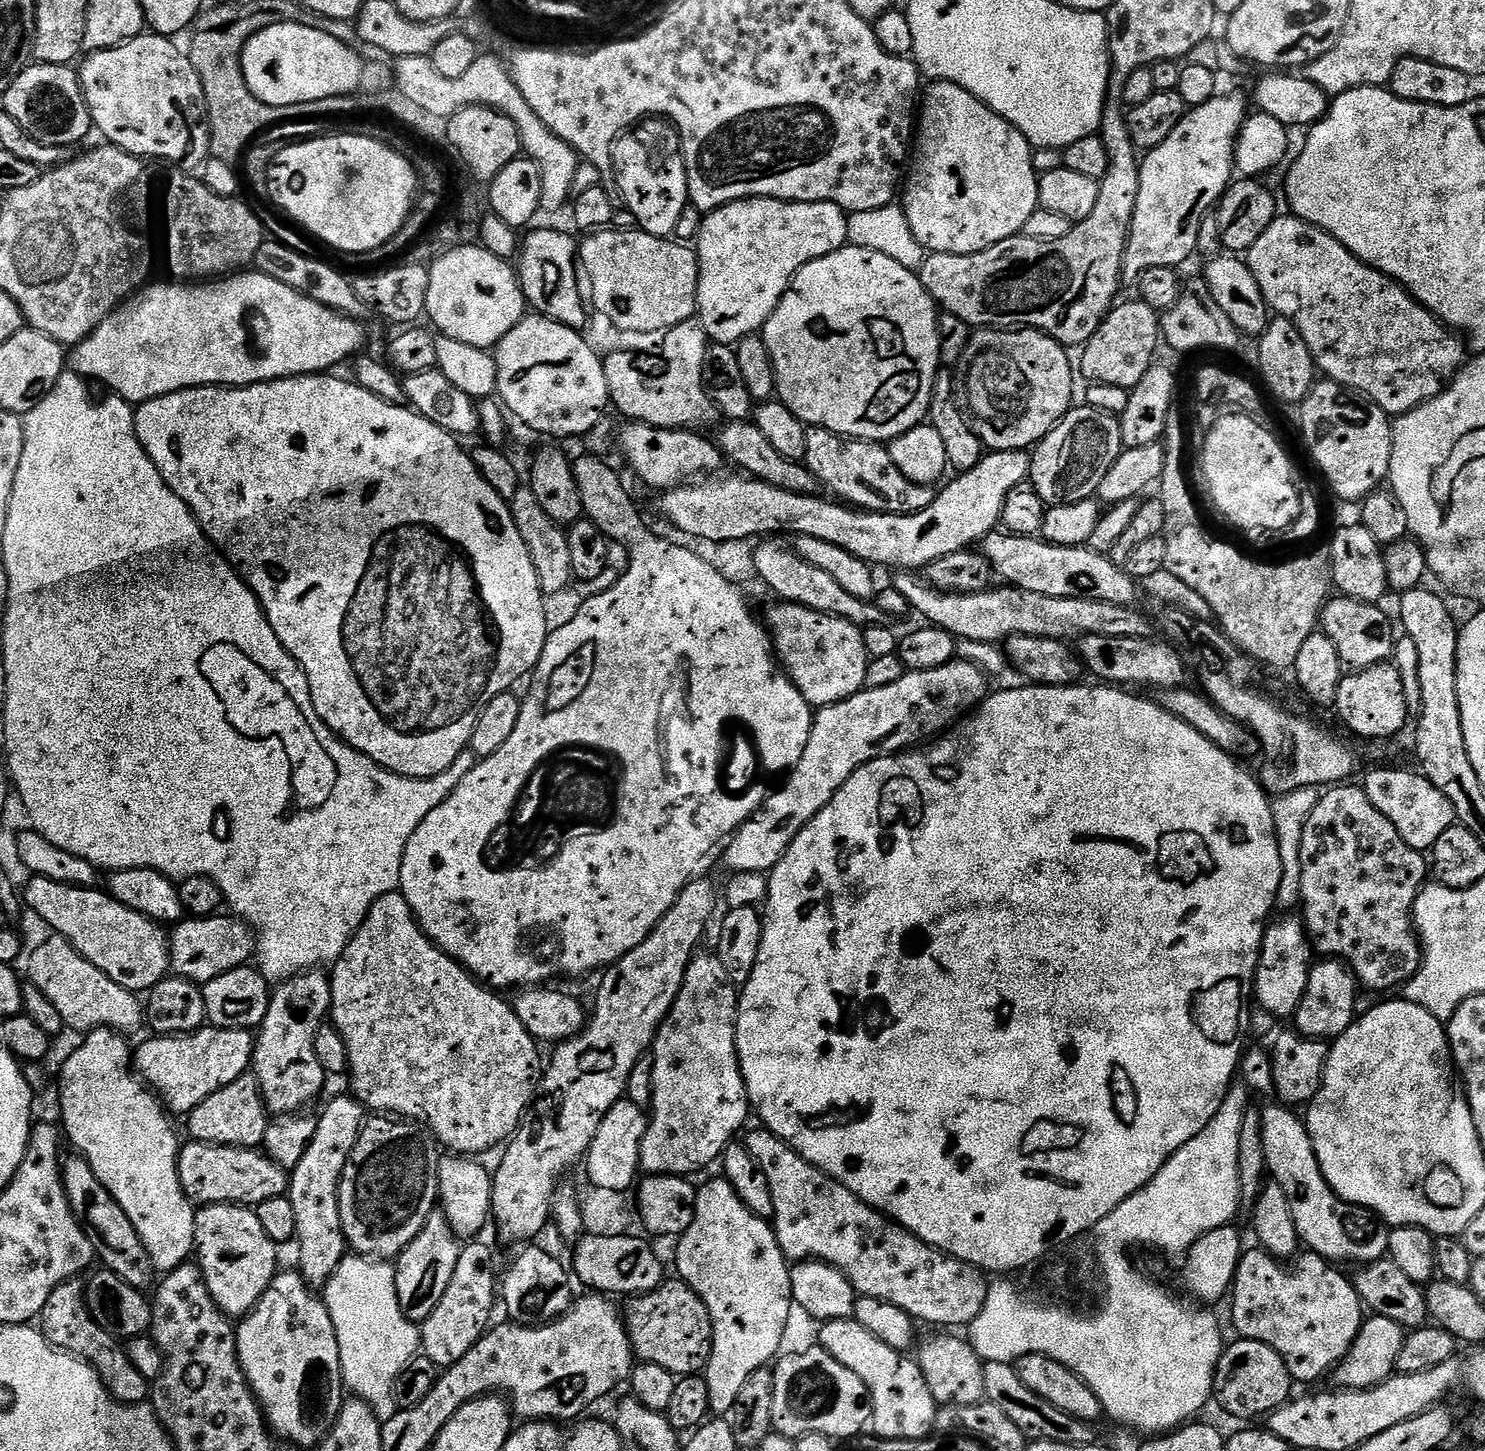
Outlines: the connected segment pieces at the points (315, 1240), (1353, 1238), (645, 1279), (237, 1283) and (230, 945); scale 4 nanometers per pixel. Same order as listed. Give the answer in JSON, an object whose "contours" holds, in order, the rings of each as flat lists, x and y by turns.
{"contours":[[[351,1094,336,1096,318,1112,316,1121,318,1130,314,1130,314,1138,310,1138,310,1146,306,1146,302,1162,298,1162,298,1166,291,1169,286,1195,290,1206,294,1206,295,1243,300,1244,298,1271,309,1288,323,1290,346,1255,346,1241,340,1217,340,1179,360,1132,364,1129,366,1109]],[[1288,1106,1263,1109,1260,1112,1262,1122,1262,1146,1266,1150,1267,1175,1275,1184,1282,1186,1286,1202,1290,1202,1290,1214,1294,1214,1294,1226,1298,1230,1305,1249,1317,1256,1323,1256,1329,1262,1349,1260,1355,1266,1371,1264,1374,1260,1385,1259,1388,1250,1389,1225,1378,1222,1373,1213,1364,1210,1359,1213,1360,1224,1353,1205,1336,1195,1318,1166,1314,1154,1308,1125,1295,1116]],[[581,1235,575,1245,577,1248,572,1256,572,1264,570,1260,570,1268,575,1279,577,1281,580,1279,588,1287,585,1289,593,1293,611,1294,613,1297,635,1298,659,1288,666,1279,663,1262,656,1257,655,1250,646,1241,632,1235,614,1237]],[[209,1204,196,1213,196,1247,195,1259,204,1275,204,1284,210,1290,217,1308,229,1318,243,1318,256,1305,258,1298,266,1294,266,1286,275,1278,278,1245,262,1230,255,1211,251,1207,239,1204]],[[224,915,185,918,171,929,168,937,168,962,175,975,203,986,218,978,218,974,243,968,253,959,256,937,252,929,235,915]]]}

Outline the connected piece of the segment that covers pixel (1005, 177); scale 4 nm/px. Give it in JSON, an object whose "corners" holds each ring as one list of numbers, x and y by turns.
{"corners":[[935,79,928,85,922,92,922,103,918,108,918,127,914,132,914,155,911,157,910,171,907,173,906,183,902,188,902,207,906,214,906,222,910,222,910,230,914,230,914,238,918,238,918,242,922,242,924,251,928,254,934,252,938,254,974,254,986,250,1006,238,1021,235,1026,222,1030,222,1030,218,1038,210,1040,202,1038,198,1040,181,1034,170,1032,145,1013,124,1006,122,1006,118,1002,118,990,106,983,104,974,94,964,90,962,86,955,85,954,82]]}

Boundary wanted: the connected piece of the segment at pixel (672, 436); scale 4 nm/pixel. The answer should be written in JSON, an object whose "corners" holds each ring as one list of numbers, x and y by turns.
{"corners":[[635,422,625,423,625,428,618,432,618,452,624,455,626,463,632,467,632,472,648,488,660,488,667,490,678,488,682,484,689,483,693,478,703,477,705,474,716,474,722,465,720,449,716,447,711,439,708,440,696,430,687,428,655,428,649,424,637,424]]}

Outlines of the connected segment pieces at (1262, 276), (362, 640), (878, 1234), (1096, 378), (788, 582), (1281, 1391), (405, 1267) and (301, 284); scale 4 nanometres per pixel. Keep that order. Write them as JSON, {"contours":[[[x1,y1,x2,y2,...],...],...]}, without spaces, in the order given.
{"contours":[[[1291,214,1277,215,1276,220,1270,222,1266,234,1262,234,1262,238,1258,238,1258,242,1254,242,1254,246,1248,248,1246,263,1258,281,1258,290,1262,290,1269,309,1277,317,1290,320,1292,325,1300,331,1302,338,1306,338,1306,346,1310,346,1310,354,1314,358,1317,369,1335,384,1343,384,1345,388,1351,388,1359,395,1374,401,1382,411,1388,413,1389,417,1402,416,1405,412,1414,410,1427,400,1433,400,1439,392,1443,392,1452,383,1452,379,1456,377,1457,372,1466,363,1465,343,1443,320,1439,320,1429,308,1423,308,1399,282,1391,280,1386,274,1374,270,1369,264,1364,264,1354,254,1350,254,1350,250,1346,250,1346,246,1342,246,1342,242,1338,242,1338,238,1334,238,1330,233,1323,232,1320,228,1308,224,1305,220,1300,220,1297,216]],[[317,374,314,376,293,376,287,380,267,380,264,384,248,384,244,388,227,386,209,386,207,388,187,388,181,392,171,392,148,400,135,409,136,437,140,445,148,451,150,462,162,474,166,486,174,490,186,502,186,506,200,523,200,528,208,536,208,541,216,547,216,551,235,568,236,573,246,582,246,586,258,598,274,634,278,634,278,642,299,662,300,668,306,674,310,686,310,698,314,702,314,710,318,718,333,734,344,743,358,750,366,758,370,758,379,768,393,772,399,776,410,778,430,778,434,774,442,774,468,748,470,738,474,734,474,726,490,698,498,698,498,694,515,689,520,679,527,677,535,669,536,663,542,658,542,650,548,641,546,611,543,610,545,595,538,586,538,574,534,574,534,562,530,562,530,550,526,550,526,542,522,542,522,534,518,534,518,526,514,526,514,518,509,501,498,498,494,489,484,481,482,474,474,466,471,455,466,451,459,439,451,436,442,426,434,426,421,416,419,412,408,406,387,404,382,398,374,398,370,390,360,387,351,379,339,380,336,374]],[[763,1126,743,1137,743,1144,750,1154,754,1154,754,1162,762,1166,766,1178,770,1181,770,1194,774,1197,774,1227,778,1246,789,1261,820,1260,838,1269,852,1283,860,1296,878,1298,882,1302,890,1302,890,1306,898,1306,913,1321,924,1324,941,1324,944,1330,960,1330,970,1326,978,1314,982,1314,982,1306,986,1306,989,1277,981,1269,945,1256,937,1248,929,1246,908,1232,902,1225,889,1220,883,1212,877,1212,866,1202,862,1202,846,1186,842,1186,834,1178,814,1167,806,1158,802,1158,785,1140,780,1140,774,1133]],[[1133,298,1123,304,1117,303,1104,317,1096,333,1083,345,1078,360,1078,372,1085,376,1085,381,1106,386,1122,386,1131,390,1146,378,1154,361,1157,359,1156,347,1161,347,1160,316,1146,306,1143,300]],[[772,538,765,539,755,545,753,554,760,582,770,586,773,597,789,604,800,604,804,608,827,616,837,616,857,626,889,623,890,617,882,614,882,610,874,602,854,598,854,594,842,590,842,586,838,586,838,582,834,582,834,578,830,578,826,570,818,570,818,566,810,566,810,562,802,559,791,547,783,548,776,543,780,542]],[[1236,1338,1225,1347,1216,1367,1214,1396,1232,1416,1244,1422,1256,1422,1256,1419,1267,1418,1274,1410,1288,1403,1293,1395,1294,1381,1288,1373,1286,1362,1270,1346,1262,1342]],[[434,1210,430,1214,428,1225,420,1231,418,1238,414,1238,414,1242,410,1242,410,1246,406,1246,400,1253,394,1264,398,1306,411,1324,419,1326,426,1318,430,1318,430,1314,434,1314,434,1309,438,1307,442,1294,446,1294,446,1286,450,1286,450,1277,454,1274,454,1266,458,1266,458,1254,461,1247,461,1241,457,1240,456,1235,450,1230,443,1212]],[[272,238,265,239,256,251,255,267,265,272,270,278,298,290,303,296,314,298,314,302,322,302,327,308,333,308,336,312,342,312,345,316,364,318,369,315,368,307,358,298,358,294,352,288,352,280,344,277,336,268,331,268,324,260,315,260,312,256,303,256,292,248]]]}

